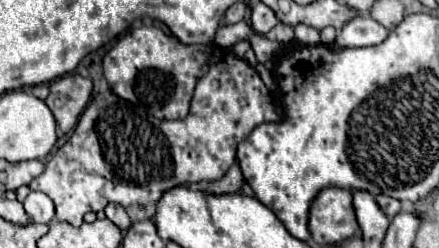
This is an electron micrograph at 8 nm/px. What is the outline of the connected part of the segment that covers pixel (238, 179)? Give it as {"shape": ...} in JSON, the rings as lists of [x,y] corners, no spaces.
{"shape":[[[235,163],[223,179],[205,185],[203,191],[211,193],[211,195],[231,195],[231,193],[241,193],[241,187],[243,187],[243,175]]]}

